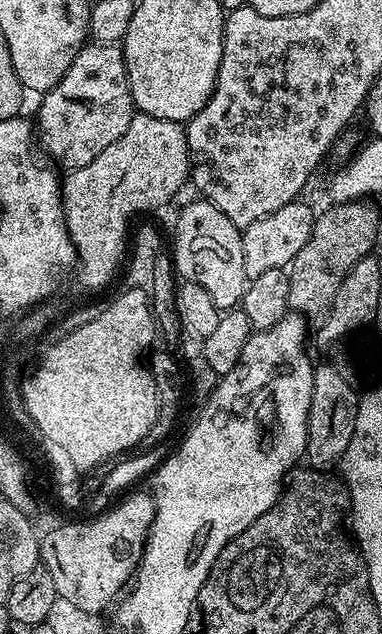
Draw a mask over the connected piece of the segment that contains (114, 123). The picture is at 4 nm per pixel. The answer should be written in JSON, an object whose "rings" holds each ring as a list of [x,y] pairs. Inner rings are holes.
{"rings":[[[90,42],[77,52],[75,61],[71,61],[67,73],[63,73],[61,80],[51,90],[44,92],[40,99],[41,108],[37,111],[35,127],[39,132],[40,146],[41,143],[45,146],[46,153],[51,158],[58,159],[65,169],[82,167],[95,161],[95,157],[99,157],[99,153],[103,153],[107,145],[119,141],[119,137],[127,133],[127,125],[131,125],[135,114],[131,89],[127,81],[124,50],[112,43]]]}

